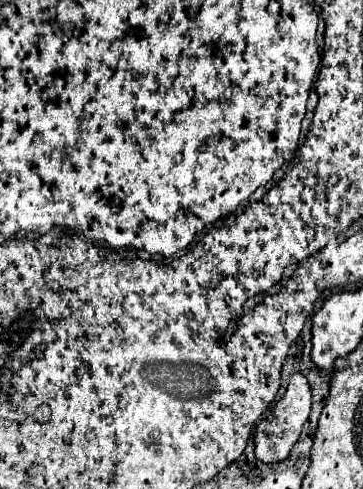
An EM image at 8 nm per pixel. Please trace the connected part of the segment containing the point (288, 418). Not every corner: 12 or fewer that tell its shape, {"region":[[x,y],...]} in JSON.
{"region":[[294,374],[260,420],[254,454],[274,466],[290,456],[310,414],[310,386]]}

